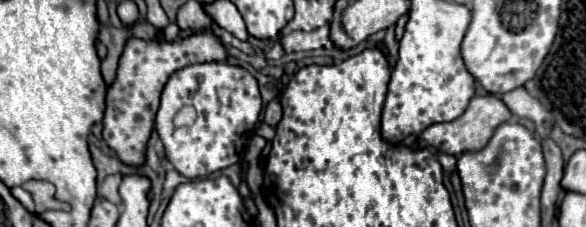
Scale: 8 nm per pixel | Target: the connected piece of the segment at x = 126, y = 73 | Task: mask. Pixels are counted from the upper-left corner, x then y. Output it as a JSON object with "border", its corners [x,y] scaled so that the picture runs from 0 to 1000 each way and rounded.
{"border":[[[360,119],[343,128],[323,163],[302,163],[282,181],[271,145],[268,172],[224,163],[213,189],[210,242],[203,251],[203,295],[193,366],[183,383],[179,419],[179,507],[176,507],[176,621],[203,683],[213,727],[241,736],[247,727],[247,656],[265,551],[265,498],[271,480],[275,401],[302,304],[329,278],[350,269],[387,269],[387,216],[377,172],[360,137]]]}

